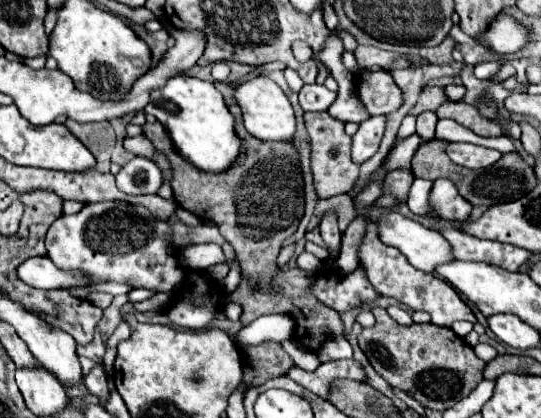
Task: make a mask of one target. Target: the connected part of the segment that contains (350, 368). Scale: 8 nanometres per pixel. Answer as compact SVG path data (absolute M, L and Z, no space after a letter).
M357 360L325 362L325 364L319 364L319 368L315 372L305 372L301 368L291 368L285 376L289 376L291 380L295 380L297 384L305 386L307 390L311 390L313 394L317 394L321 398L329 396L333 382L339 380L339 378L367 382L367 374L365 374L363 366Z

